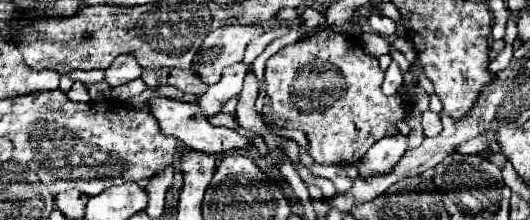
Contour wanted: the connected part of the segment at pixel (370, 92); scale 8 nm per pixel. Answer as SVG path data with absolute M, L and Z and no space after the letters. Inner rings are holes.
M315 32L309 38L281 48L265 64L267 98L263 106L263 120L269 130L295 128L309 140L309 154L317 164L357 164L371 144L383 136L399 134L395 122L405 118L407 102L399 96L385 96L381 92L383 72L379 62L363 52L357 40L337 32Z

